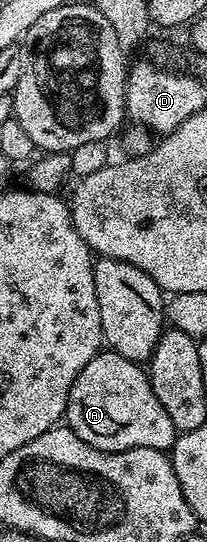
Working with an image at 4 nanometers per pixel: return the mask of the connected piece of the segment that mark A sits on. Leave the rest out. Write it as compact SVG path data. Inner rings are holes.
M100 351L88 367L76 375L66 404L65 424L84 443L105 453L119 453L136 447L169 451L174 447L176 430L168 411L152 391L149 372L139 362L124 359L113 351Z

